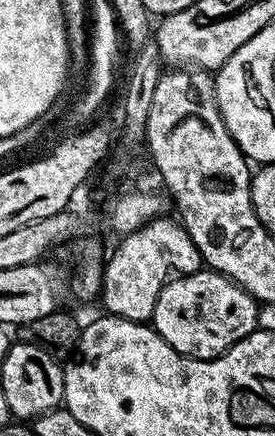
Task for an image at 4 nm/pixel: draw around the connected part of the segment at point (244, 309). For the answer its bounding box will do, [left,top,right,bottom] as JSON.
[151,270,258,360]

